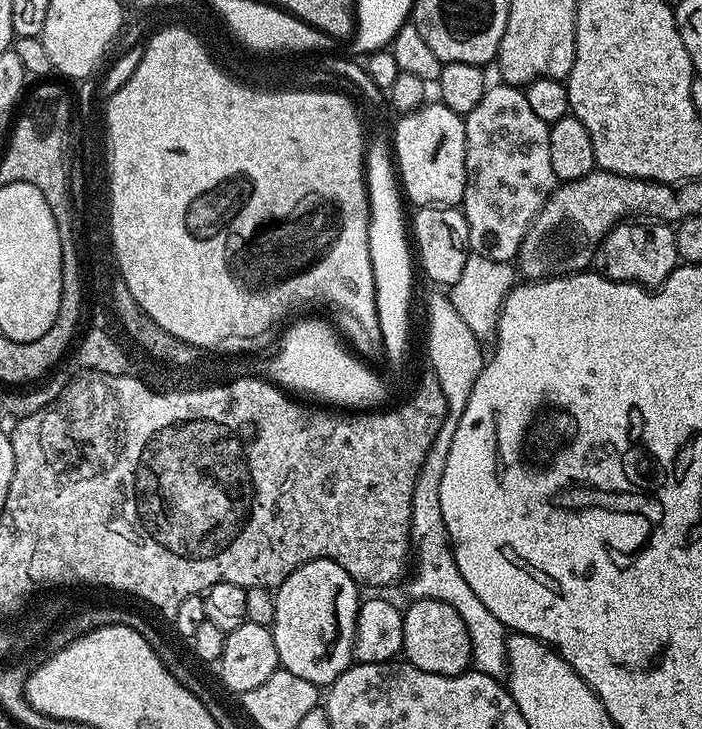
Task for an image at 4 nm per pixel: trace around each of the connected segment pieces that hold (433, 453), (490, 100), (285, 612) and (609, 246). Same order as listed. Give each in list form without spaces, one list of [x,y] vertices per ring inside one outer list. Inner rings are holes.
[[[436,290],[428,298],[426,306],[426,350],[430,360],[431,371],[438,375],[442,385],[442,392],[447,400],[447,412],[444,415],[442,426],[423,459],[422,470],[419,471],[415,482],[414,498],[411,506],[411,536],[413,543],[414,563],[407,584],[409,597],[417,600],[432,600],[446,602],[462,614],[462,622],[466,622],[466,634],[470,634],[472,647],[471,667],[478,672],[485,672],[487,676],[503,677],[508,670],[508,655],[506,642],[510,635],[486,605],[482,598],[470,590],[470,585],[458,570],[456,554],[452,550],[452,541],[448,539],[448,531],[442,518],[441,484],[442,476],[446,470],[446,460],[449,458],[450,446],[453,445],[454,434],[457,433],[458,424],[462,414],[465,413],[466,404],[470,394],[473,393],[474,382],[478,380],[486,363],[485,353],[482,354],[482,344],[469,326],[464,323],[462,316],[451,303],[449,295]]]
[[[496,82],[482,94],[482,102],[464,116],[466,130],[466,186],[462,211],[468,223],[468,247],[473,253],[495,262],[517,259],[520,243],[536,216],[558,187],[554,165],[550,162],[549,125],[534,114],[526,94],[515,84]]]
[[[311,560],[294,570],[275,589],[274,622],[270,625],[278,646],[280,668],[317,686],[330,686],[352,667],[356,619],[362,603],[355,580],[333,560]]]
[[[621,222],[609,230],[596,251],[595,263],[599,271],[611,280],[655,289],[663,285],[666,277],[681,263],[675,231],[664,222],[628,223],[632,222]]]

